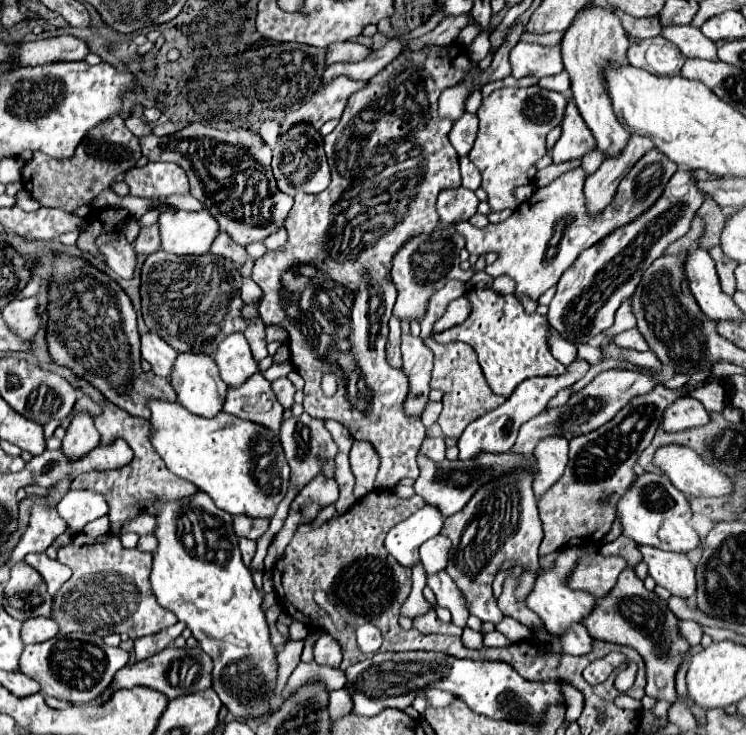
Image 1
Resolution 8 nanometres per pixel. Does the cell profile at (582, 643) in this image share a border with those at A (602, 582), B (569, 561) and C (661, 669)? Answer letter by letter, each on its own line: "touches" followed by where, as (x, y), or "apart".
A: apart
B: touches (570, 626)
C: touches (588, 631)

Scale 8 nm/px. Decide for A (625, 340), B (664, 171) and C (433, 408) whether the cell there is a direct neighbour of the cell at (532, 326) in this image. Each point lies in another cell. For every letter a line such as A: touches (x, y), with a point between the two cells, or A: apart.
A: apart
B: touches (488, 275)
C: apart

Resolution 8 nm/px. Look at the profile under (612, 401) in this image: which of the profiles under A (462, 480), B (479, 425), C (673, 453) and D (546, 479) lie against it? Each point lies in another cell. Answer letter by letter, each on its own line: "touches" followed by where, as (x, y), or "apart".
A: touches (521, 453)
B: touches (522, 425)
C: apart
D: touches (549, 437)

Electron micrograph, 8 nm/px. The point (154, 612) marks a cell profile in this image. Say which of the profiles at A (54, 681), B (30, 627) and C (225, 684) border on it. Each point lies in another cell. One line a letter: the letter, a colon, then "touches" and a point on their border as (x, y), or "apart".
A: touches (83, 632)
B: touches (57, 624)
C: touches (154, 593)

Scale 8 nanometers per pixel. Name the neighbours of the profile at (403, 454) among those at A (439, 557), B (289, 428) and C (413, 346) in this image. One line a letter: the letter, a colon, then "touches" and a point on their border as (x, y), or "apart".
A: apart
B: touches (313, 416)
C: touches (408, 394)

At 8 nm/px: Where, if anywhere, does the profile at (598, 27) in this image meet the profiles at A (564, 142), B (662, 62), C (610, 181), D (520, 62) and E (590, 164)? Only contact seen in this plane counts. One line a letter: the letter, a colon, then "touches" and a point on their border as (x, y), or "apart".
A: touches (582, 117)
B: touches (627, 54)
C: touches (621, 150)
D: touches (561, 56)
E: touches (600, 150)

